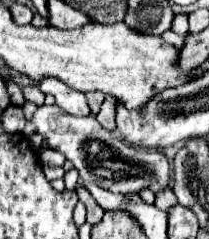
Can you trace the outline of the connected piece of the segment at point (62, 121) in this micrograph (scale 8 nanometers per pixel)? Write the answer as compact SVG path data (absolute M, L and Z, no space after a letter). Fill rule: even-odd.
M43 105L35 111L31 123L55 151L63 153L75 165L85 183L101 185L111 193L141 193L143 189L159 193L169 189L171 165L163 151L131 147L129 143L113 137L113 133L103 129L95 117L69 117L63 109L57 109L57 105ZM95 143L101 143L101 151L91 149Z

